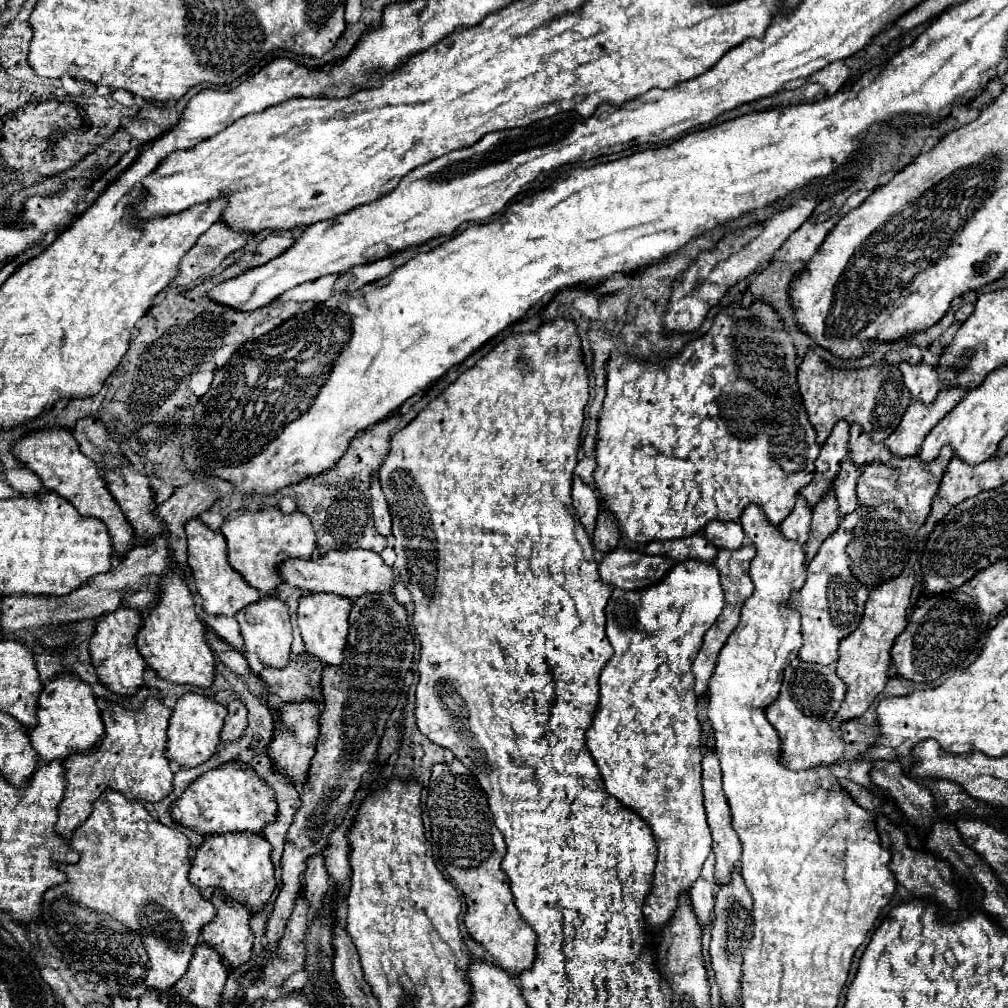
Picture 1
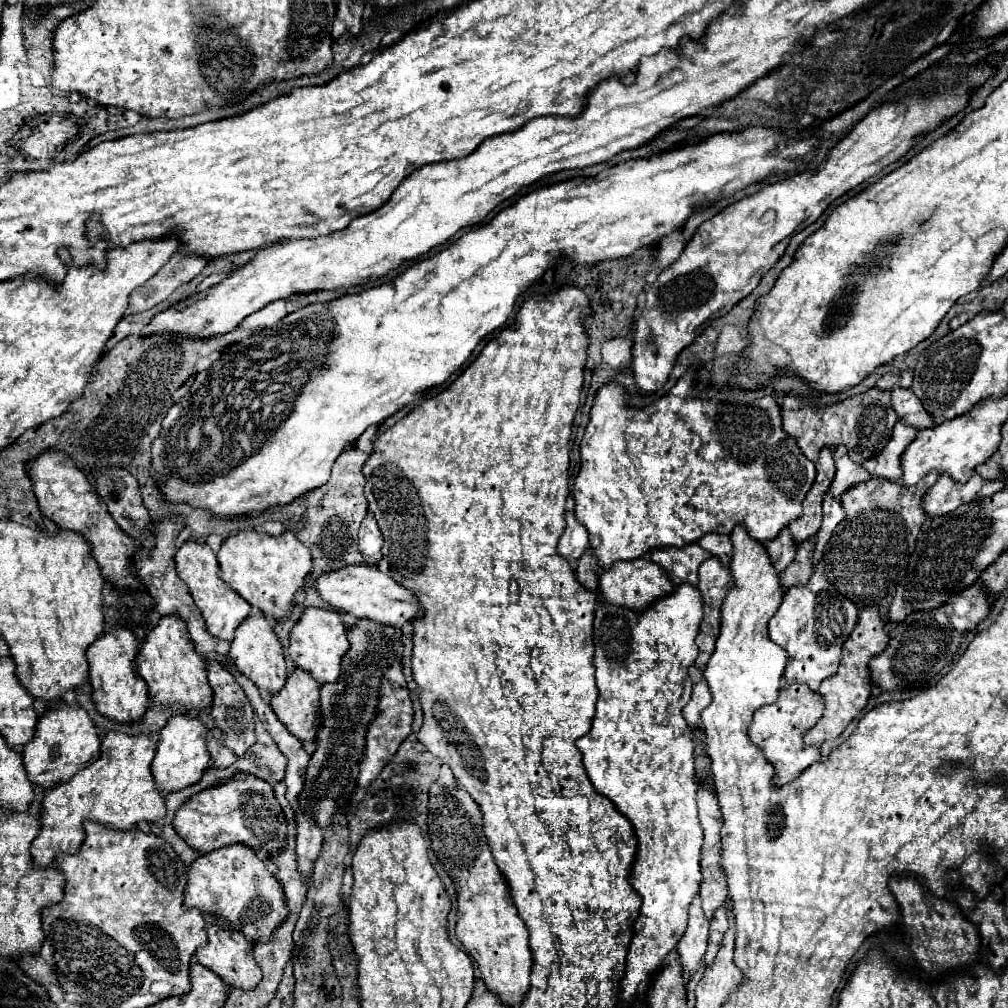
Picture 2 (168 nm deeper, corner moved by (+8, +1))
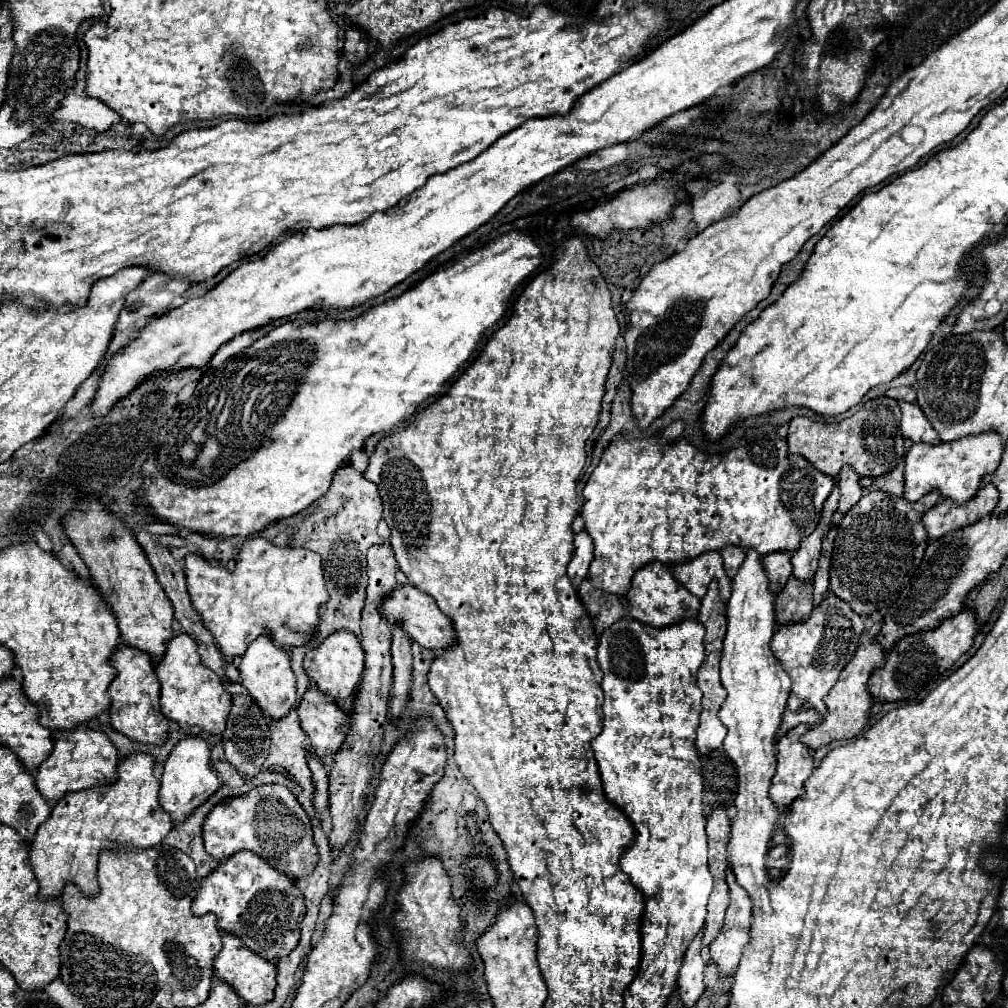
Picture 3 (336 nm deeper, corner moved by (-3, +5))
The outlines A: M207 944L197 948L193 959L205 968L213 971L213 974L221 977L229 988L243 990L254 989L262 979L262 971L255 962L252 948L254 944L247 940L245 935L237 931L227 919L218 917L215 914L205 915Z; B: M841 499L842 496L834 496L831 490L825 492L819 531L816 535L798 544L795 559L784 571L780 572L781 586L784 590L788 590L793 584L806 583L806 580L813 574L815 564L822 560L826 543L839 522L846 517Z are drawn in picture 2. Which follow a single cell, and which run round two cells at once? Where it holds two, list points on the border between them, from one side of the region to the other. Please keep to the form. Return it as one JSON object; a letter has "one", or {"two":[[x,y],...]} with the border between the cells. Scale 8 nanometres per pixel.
{"A":"one","B":{"two":[[816,535],[812,555],[814,564]]}}

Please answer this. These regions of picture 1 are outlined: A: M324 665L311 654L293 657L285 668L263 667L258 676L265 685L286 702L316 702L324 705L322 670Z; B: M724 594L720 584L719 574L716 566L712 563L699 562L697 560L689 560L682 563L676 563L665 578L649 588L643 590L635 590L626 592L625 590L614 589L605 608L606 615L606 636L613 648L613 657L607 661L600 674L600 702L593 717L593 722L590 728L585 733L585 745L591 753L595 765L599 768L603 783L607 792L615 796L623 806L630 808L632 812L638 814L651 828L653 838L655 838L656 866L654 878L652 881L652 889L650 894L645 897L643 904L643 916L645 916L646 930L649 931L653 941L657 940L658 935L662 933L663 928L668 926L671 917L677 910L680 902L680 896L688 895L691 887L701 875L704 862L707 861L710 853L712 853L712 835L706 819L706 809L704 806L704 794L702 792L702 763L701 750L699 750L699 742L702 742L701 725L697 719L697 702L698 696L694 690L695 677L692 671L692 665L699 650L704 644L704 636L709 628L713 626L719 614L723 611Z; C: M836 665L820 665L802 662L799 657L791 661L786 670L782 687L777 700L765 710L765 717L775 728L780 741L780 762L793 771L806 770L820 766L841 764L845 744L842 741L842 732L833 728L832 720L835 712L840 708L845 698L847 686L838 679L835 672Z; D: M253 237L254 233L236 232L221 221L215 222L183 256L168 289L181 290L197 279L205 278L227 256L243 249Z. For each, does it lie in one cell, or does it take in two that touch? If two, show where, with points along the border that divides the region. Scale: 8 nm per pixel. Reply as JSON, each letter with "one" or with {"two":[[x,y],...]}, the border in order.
{"A":"one","B":"one","C":"one","D":"one"}

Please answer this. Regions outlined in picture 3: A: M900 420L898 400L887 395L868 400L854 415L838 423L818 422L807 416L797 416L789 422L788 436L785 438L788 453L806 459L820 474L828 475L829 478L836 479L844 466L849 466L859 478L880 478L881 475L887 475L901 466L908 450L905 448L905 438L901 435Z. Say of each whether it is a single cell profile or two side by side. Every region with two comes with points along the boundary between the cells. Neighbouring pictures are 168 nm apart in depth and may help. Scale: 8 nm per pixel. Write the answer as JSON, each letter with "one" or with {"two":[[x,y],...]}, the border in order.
{"A":"one"}

